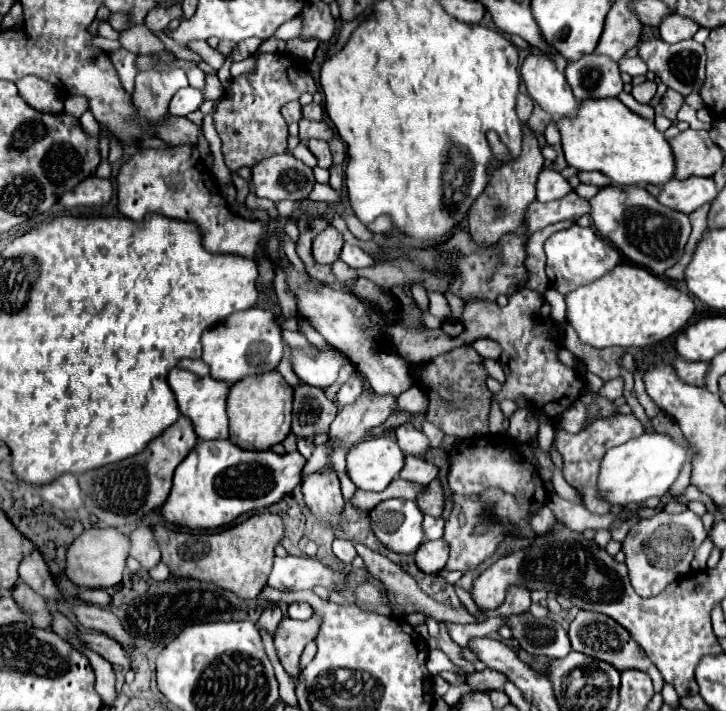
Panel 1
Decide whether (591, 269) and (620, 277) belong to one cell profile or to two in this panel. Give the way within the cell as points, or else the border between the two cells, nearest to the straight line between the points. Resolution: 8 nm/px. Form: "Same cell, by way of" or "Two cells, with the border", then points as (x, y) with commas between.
Two cells, with the border (574, 291), (574, 289), (580, 288), (582, 285), (591, 284), (592, 281), (599, 280), (607, 272), (611, 272), (616, 265), (621, 264), (623, 258)

